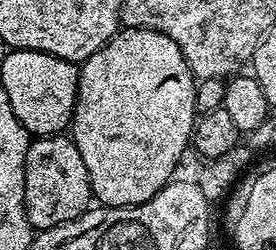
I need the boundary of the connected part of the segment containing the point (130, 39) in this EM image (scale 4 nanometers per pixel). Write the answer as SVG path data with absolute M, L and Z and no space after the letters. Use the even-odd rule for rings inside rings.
M123 28L108 44L101 46L97 54L83 61L69 135L77 150L81 150L85 170L89 170L92 197L100 205L132 208L134 204L153 198L153 194L171 183L183 151L193 140L197 119L196 85L197 77L191 72L177 42L152 28Z

